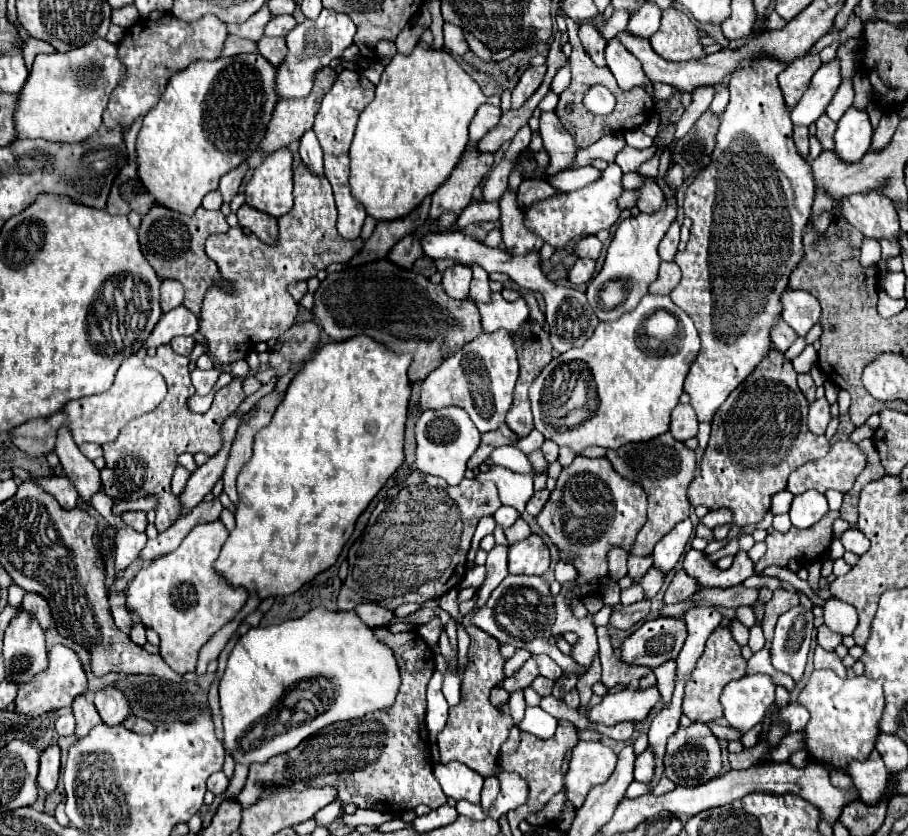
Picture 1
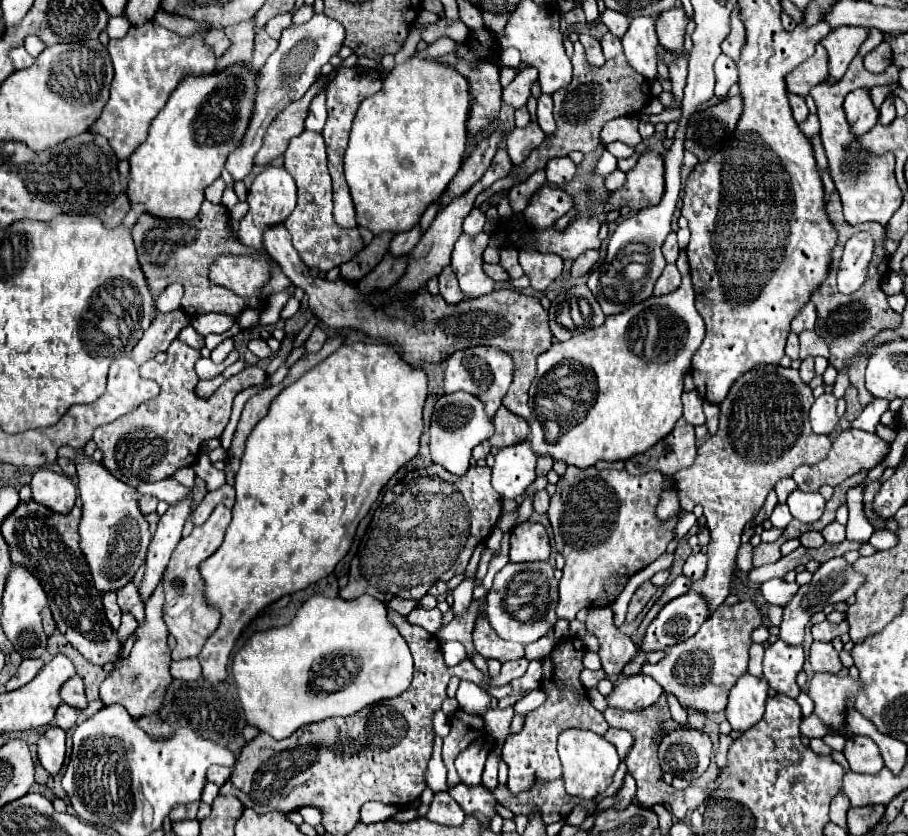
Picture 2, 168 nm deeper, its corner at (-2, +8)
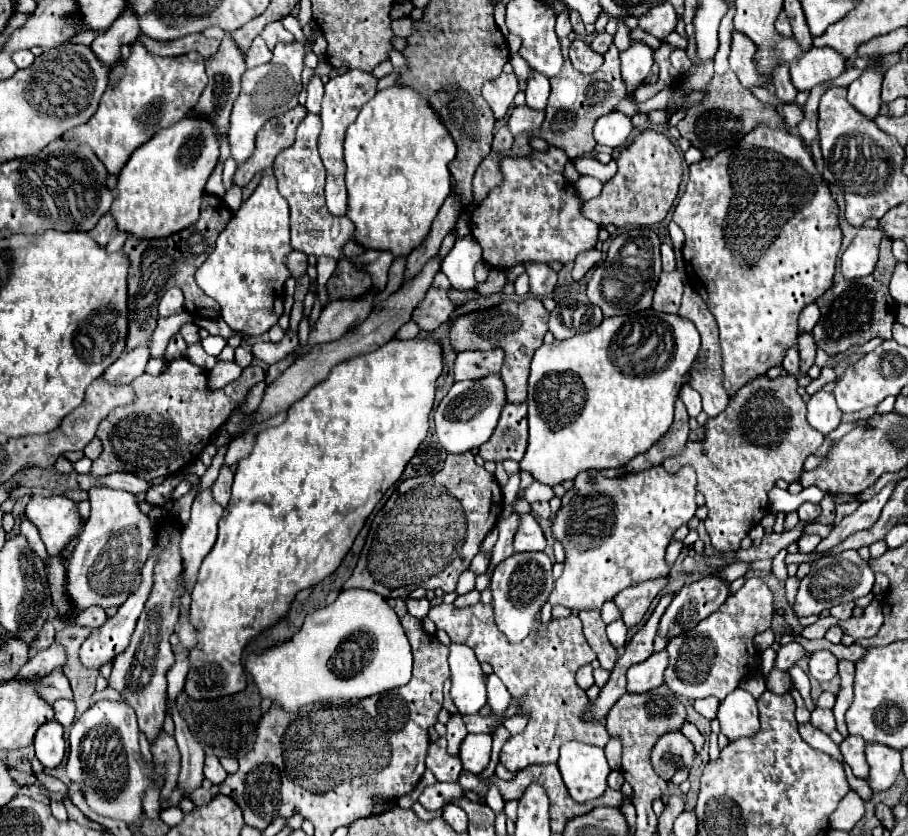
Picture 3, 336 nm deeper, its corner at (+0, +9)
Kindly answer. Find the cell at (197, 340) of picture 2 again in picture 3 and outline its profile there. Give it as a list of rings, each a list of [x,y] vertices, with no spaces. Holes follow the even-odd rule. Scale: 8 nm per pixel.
[[[187,322],[181,326],[181,336],[187,344],[195,344],[199,342],[199,326],[193,324],[193,322]]]

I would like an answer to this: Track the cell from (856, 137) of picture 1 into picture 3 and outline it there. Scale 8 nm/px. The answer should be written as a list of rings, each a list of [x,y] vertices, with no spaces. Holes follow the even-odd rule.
[[[879,56],[869,58],[869,66],[863,74],[849,84],[847,100],[867,118],[875,118],[881,108],[881,72],[875,70]]]

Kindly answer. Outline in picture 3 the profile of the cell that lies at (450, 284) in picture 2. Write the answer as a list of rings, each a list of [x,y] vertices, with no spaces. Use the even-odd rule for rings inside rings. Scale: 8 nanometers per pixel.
[[[437,272],[431,288],[427,290],[425,298],[421,300],[421,304],[413,310],[413,322],[417,322],[417,326],[425,332],[433,332],[435,328],[439,328],[443,322],[447,322],[447,318],[451,316],[451,312],[455,310],[453,302],[447,296],[449,290],[449,280],[445,278],[445,274]]]

